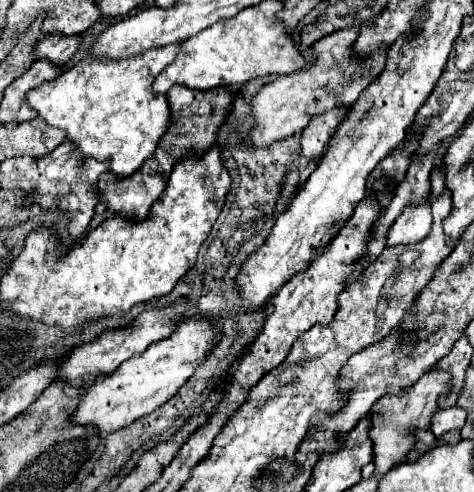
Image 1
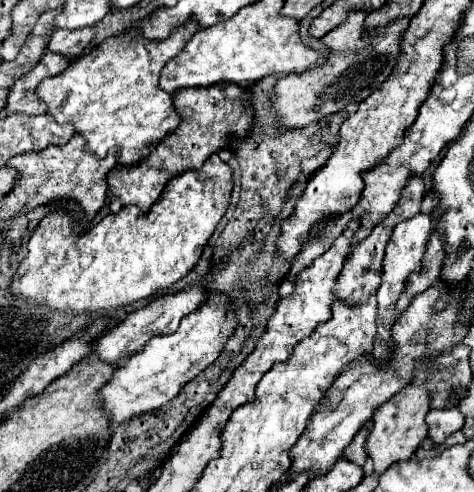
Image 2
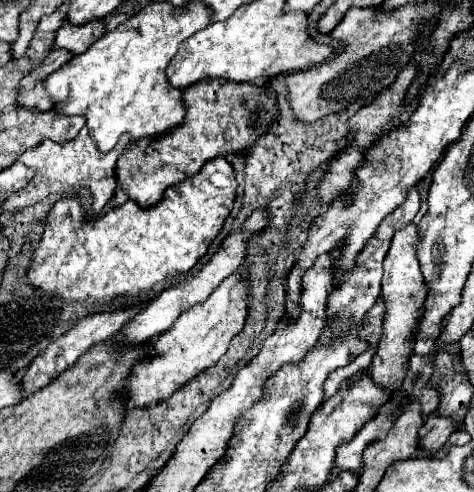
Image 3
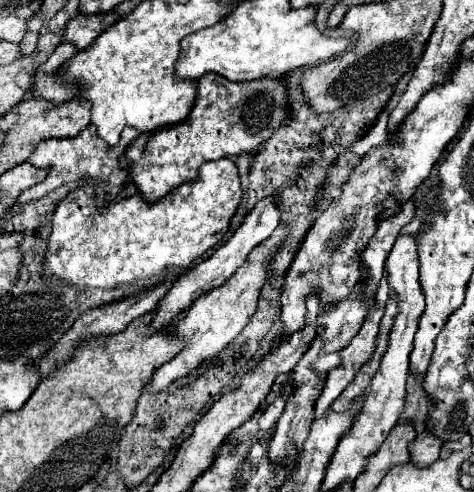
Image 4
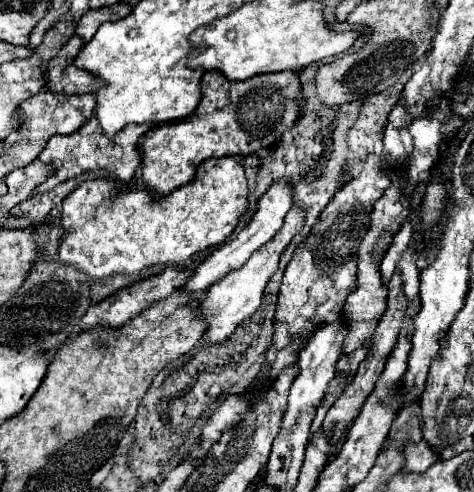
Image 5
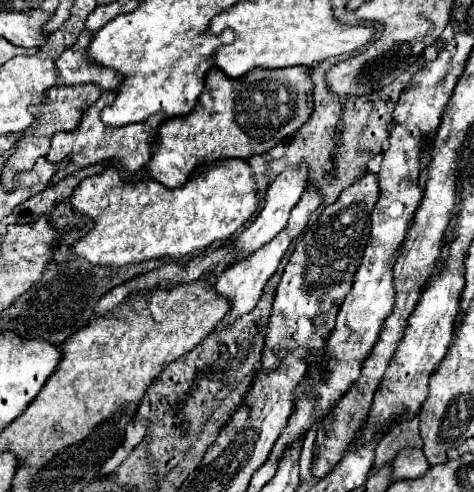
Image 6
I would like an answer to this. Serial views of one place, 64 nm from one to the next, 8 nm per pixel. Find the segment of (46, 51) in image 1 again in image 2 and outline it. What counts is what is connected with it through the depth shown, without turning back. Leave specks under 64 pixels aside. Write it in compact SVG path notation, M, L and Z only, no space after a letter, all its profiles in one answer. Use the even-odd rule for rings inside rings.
M84 28L84 30L54 30L48 42L48 50L62 54L66 58L78 58L84 48L90 44L94 38L94 28Z

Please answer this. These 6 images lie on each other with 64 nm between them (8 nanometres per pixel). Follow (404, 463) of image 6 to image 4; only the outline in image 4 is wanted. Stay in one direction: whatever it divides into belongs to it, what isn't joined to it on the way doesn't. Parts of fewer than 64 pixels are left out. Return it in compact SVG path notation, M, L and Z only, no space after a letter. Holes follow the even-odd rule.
M424 430L416 436L416 440L410 444L410 460L420 466L428 466L438 460L438 452L442 448L442 440L430 432Z

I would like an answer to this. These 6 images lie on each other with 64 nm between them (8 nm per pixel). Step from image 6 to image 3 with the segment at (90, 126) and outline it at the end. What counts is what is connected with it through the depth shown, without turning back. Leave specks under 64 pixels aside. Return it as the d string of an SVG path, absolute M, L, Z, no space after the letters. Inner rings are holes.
M82 128L80 134L74 140L66 142L64 146L60 146L52 140L44 140L40 146L26 150L18 158L18 162L22 162L26 168L34 170L34 178L32 178L32 182L28 182L28 186L24 186L22 190L14 192L12 196L8 196L4 200L2 212L14 212L14 210L32 206L50 194L72 190L76 184L82 184L84 188L88 188L92 192L92 212L100 212L104 208L104 204L112 198L114 188L118 186L116 178L114 178L114 168L116 168L118 156L124 152L126 146L128 146L128 136L122 136L122 140L118 142L116 148L102 154L96 148L96 144L92 142L92 138L88 136L86 128Z

